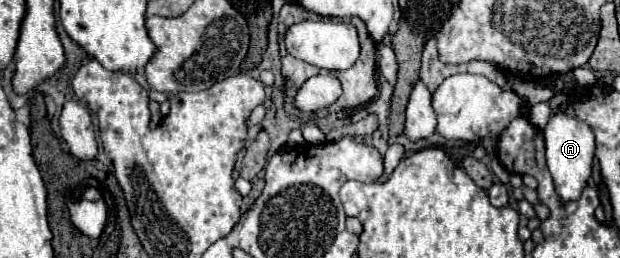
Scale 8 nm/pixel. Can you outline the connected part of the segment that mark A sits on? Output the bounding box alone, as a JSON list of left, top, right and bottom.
[543,112,595,202]

